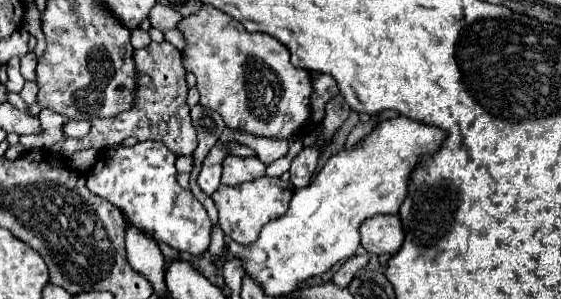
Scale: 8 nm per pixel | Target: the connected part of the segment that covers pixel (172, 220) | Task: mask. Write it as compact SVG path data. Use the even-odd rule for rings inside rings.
M138 142L134 146L116 146L110 150L104 150L98 156L96 166L88 172L88 188L112 202L120 212L142 232L150 234L156 242L166 242L178 252L186 252L192 256L202 256L208 250L210 234L212 234L212 222L204 210L204 206L194 198L194 194L186 188L182 188L176 182L176 154L170 152L162 142Z

